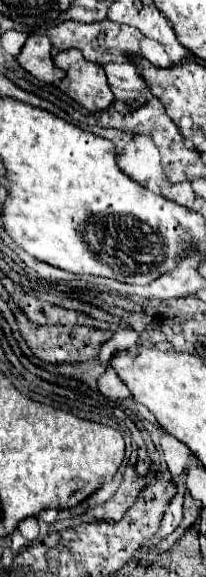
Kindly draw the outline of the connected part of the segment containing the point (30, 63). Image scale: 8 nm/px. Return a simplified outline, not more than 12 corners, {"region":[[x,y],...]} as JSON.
{"region":[[31,34],[17,62],[31,76],[55,84],[65,72],[53,64],[51,42]]}

